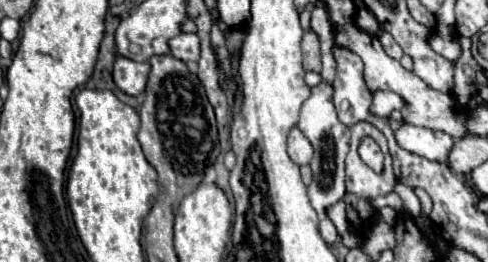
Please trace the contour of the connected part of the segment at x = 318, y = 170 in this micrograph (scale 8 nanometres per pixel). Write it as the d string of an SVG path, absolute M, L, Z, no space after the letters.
M319 83L317 87L313 87L311 97L301 107L301 117L297 125L315 149L315 155L311 159L313 183L309 185L309 201L319 215L319 233L327 245L333 245L337 241L337 229L333 221L327 217L327 209L341 201L345 195L345 155L349 149L349 127L337 119L331 93L333 93L331 85Z

